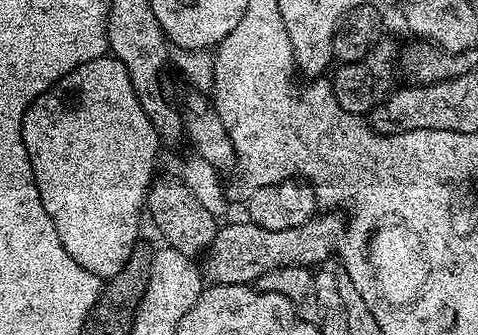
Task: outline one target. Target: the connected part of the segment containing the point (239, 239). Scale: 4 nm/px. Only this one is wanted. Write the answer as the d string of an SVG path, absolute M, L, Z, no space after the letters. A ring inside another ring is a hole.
M316 213L309 221L305 221L305 225L297 225L293 229L261 229L261 225L250 221L224 222L202 256L201 270L215 285L255 285L262 275L285 265L314 268L326 264L323 262L334 251L336 254L344 226L344 216L339 213Z

